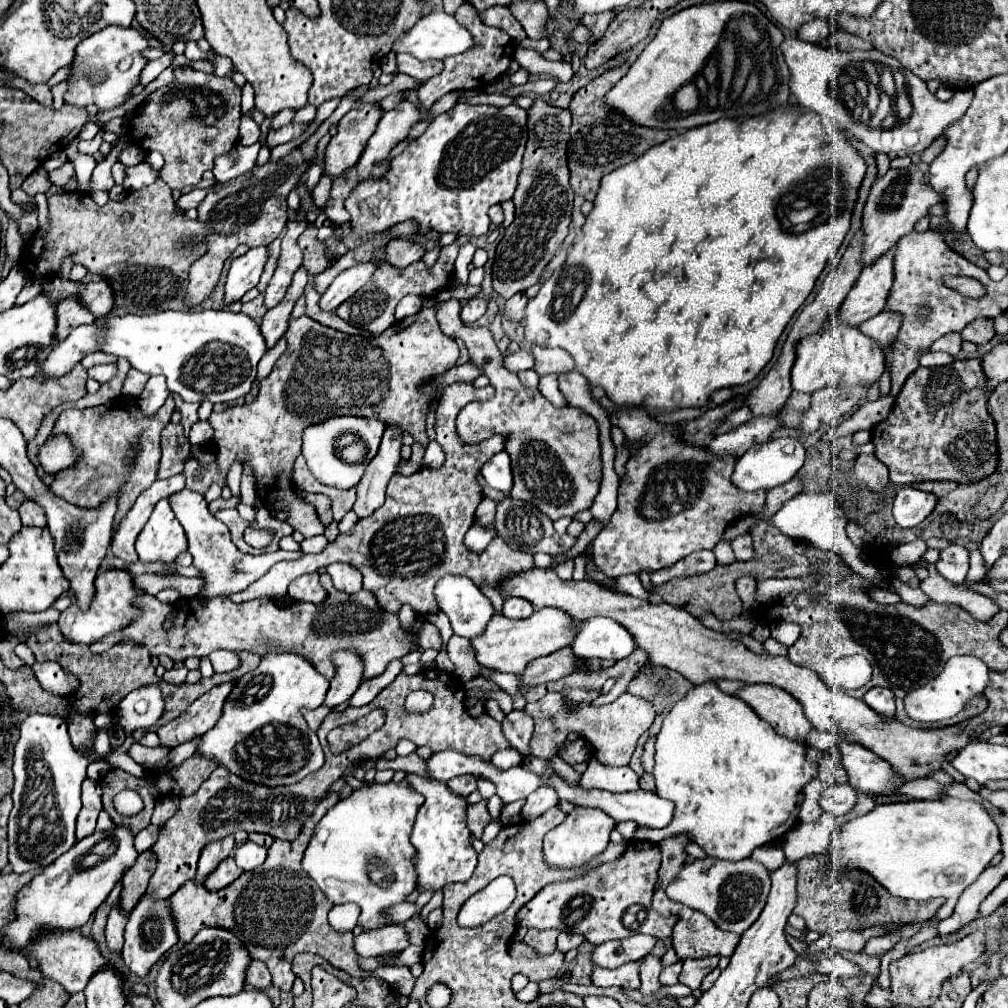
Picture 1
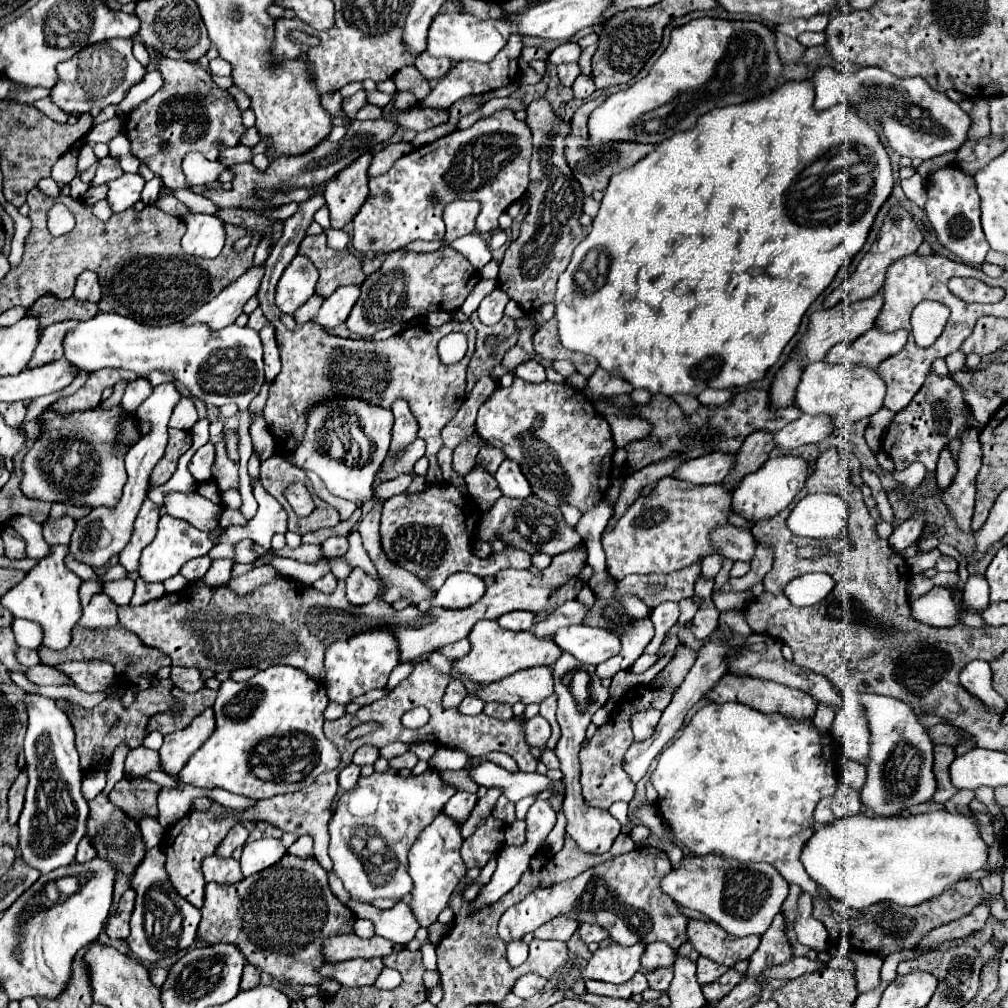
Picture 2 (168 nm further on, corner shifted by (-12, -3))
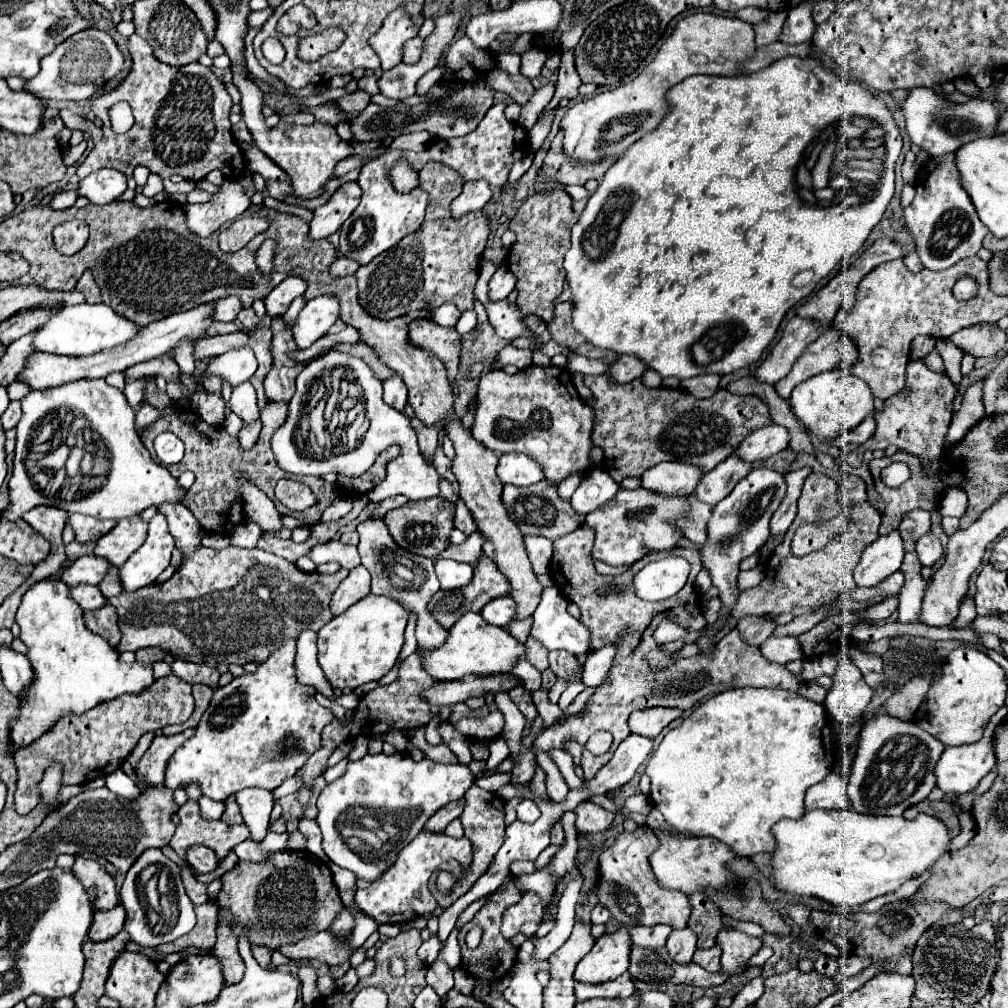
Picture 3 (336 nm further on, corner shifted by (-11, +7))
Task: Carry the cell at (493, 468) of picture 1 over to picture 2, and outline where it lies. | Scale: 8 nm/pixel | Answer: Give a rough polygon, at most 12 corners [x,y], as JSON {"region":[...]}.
{"region":[[504,460],[496,472],[500,490],[510,498],[528,498],[530,482],[520,464]]}

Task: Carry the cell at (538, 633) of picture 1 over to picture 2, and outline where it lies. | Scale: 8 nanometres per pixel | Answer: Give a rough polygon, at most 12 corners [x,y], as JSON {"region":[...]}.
{"region":[[480,620],[452,680],[498,682],[516,670],[552,666],[552,638],[508,632]]}

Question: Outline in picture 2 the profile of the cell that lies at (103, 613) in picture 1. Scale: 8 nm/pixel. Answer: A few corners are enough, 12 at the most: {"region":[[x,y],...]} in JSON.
{"region":[[96,594],[80,624],[110,628],[118,624],[118,606]]}

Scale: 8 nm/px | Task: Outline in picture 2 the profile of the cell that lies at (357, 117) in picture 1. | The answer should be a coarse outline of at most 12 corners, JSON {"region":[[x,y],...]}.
{"region":[[370,154],[326,184],[330,226],[354,220],[368,198]]}

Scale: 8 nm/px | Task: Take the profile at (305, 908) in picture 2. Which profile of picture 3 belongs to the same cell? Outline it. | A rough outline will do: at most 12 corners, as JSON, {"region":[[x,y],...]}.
{"region":[[307,850],[221,876],[233,934],[281,948],[343,910]]}

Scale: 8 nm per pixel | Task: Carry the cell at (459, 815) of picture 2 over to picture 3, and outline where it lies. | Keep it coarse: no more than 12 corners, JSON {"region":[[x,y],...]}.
{"region":[[465,798],[451,802],[429,818],[425,830],[443,832],[461,816]]}

